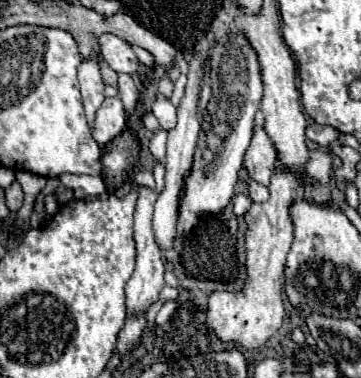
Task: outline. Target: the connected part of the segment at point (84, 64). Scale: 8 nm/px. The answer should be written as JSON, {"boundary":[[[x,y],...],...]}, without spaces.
{"boundary":[[[85,57],[79,65],[79,83],[81,83],[81,95],[83,95],[83,105],[85,105],[85,115],[89,125],[93,123],[95,111],[103,103],[103,81],[99,73],[99,61],[95,57]]]}

